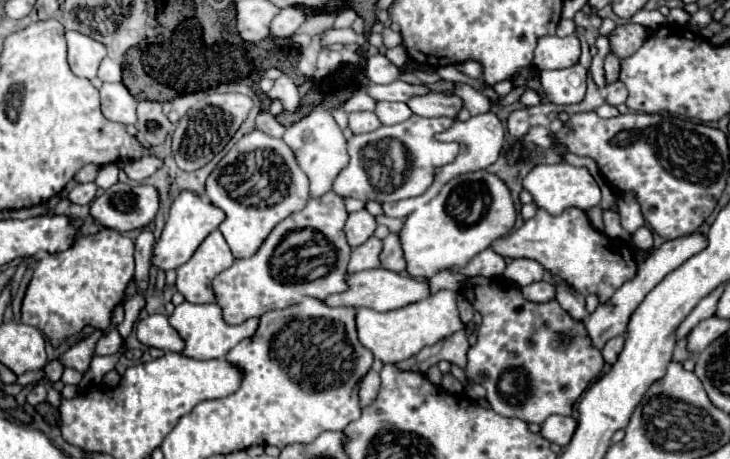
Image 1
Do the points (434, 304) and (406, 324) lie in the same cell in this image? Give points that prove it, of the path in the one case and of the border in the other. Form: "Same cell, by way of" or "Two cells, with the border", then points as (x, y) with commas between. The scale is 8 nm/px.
Same cell, by way of (423, 317)

